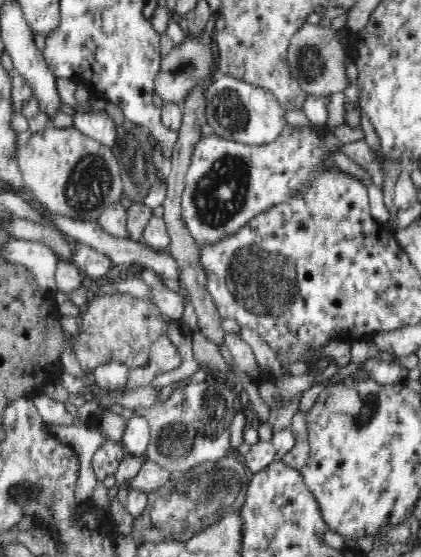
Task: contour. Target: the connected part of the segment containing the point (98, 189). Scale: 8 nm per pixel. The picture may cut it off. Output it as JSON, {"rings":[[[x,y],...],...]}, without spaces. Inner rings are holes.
{"rings":[[[51,125],[32,133],[23,148],[17,152],[18,167],[21,171],[24,186],[43,208],[53,215],[71,217],[79,221],[98,221],[99,216],[111,206],[118,203],[124,195],[122,187],[121,166],[113,149],[101,144],[98,140],[83,134],[75,127],[56,128]]]}

